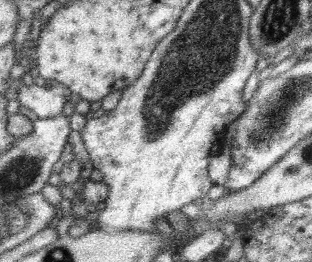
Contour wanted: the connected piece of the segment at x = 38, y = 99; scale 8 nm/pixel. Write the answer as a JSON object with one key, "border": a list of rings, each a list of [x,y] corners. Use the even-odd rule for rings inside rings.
{"border":[[[39,81],[31,86],[21,85],[18,89],[17,100],[21,105],[36,112],[39,119],[48,119],[63,114],[67,93]]]}

